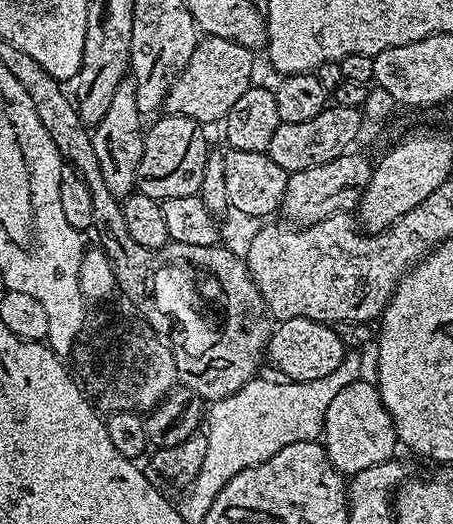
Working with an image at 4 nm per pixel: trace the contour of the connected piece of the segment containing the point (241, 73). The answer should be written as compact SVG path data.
M208 35L200 38L199 44L193 49L193 57L189 57L189 65L173 81L169 93L165 97L162 110L168 115L184 115L190 119L195 119L198 123L210 125L218 121L226 120L229 109L253 85L251 79L255 75L255 55L252 48L245 45L237 45L233 41L225 41L221 37Z

